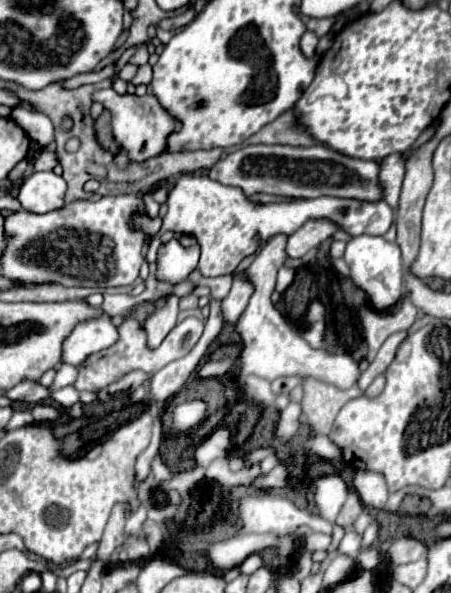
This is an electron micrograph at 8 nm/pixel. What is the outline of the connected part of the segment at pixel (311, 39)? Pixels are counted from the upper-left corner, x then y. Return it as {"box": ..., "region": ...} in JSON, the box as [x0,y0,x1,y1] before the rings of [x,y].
{"box":[301,31,319,59],"region":[[[307,31],[307,33],[301,37],[301,51],[303,51],[303,55],[305,55],[307,59],[315,57],[317,43],[319,43],[319,39],[317,39],[317,35],[315,35],[313,31]]]}

